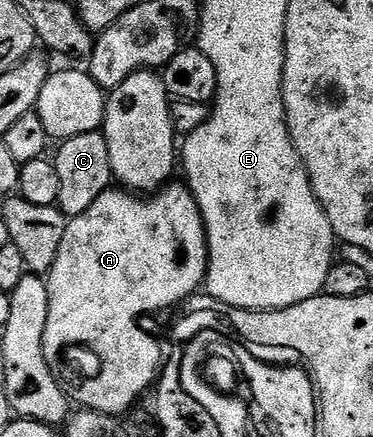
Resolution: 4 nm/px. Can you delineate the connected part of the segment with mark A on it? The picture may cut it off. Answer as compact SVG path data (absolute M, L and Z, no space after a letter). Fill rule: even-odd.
M178 183L178 185L168 185L169 184L166 184L164 187L158 188L156 192L154 192L152 195L145 195L142 196L140 199L138 197L138 194L132 191L126 191L120 187L110 187L106 189L103 195L99 195L99 199L95 199L95 203L91 203L91 207L87 207L87 211L83 211L83 215L72 218L72 220L70 220L68 224L66 224L65 234L63 235L63 243L59 243L59 251L55 255L55 263L49 268L47 274L47 295L49 296L49 310L47 311L46 329L43 331L42 343L43 353L46 357L46 363L49 364L50 371L53 372L53 374L55 375L60 374L60 369L63 368L65 365L64 359L61 358L61 352L63 352L64 349L68 347L68 345L82 345L83 348L90 349L90 351L93 352L95 356L97 356L98 363L101 364L101 370L98 371L97 377L89 377L86 379L86 381L79 382L78 385L73 385L71 387L68 386L67 394L70 402L72 402L74 406L80 407L82 410L91 413L102 413L103 415L111 415L112 417L121 417L122 415L128 414L125 412L127 412L128 409L131 408L132 405L140 399L141 393L147 392L148 389L150 392L151 386L154 384L154 382L156 382L159 376L159 370L163 364L163 345L161 349L160 343L157 342L151 334L144 333L144 331L141 330L139 326L137 326L137 317L145 317L148 315L148 313L161 313L164 311L164 309L169 309L172 307L172 305L177 305L180 303L180 301L187 300L188 297L191 296L197 288L199 290L202 288L205 274L209 271L209 244L205 242L205 224L203 223L203 219L201 218L201 212L199 211L199 207L193 199L193 193L190 192L188 185L184 183Z

